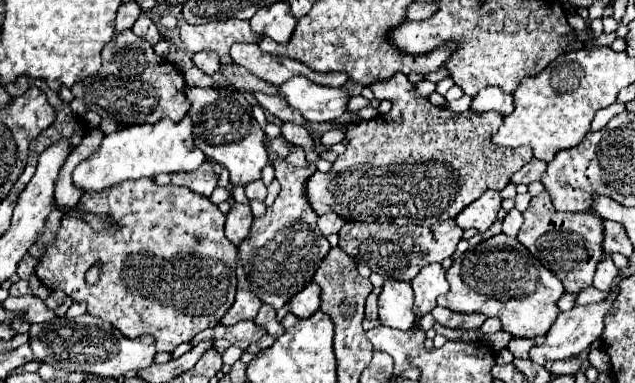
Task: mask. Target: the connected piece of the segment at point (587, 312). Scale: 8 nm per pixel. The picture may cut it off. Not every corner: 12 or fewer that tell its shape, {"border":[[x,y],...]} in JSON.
{"border":[[613,303],[559,313],[531,361],[581,355],[601,337]]}

